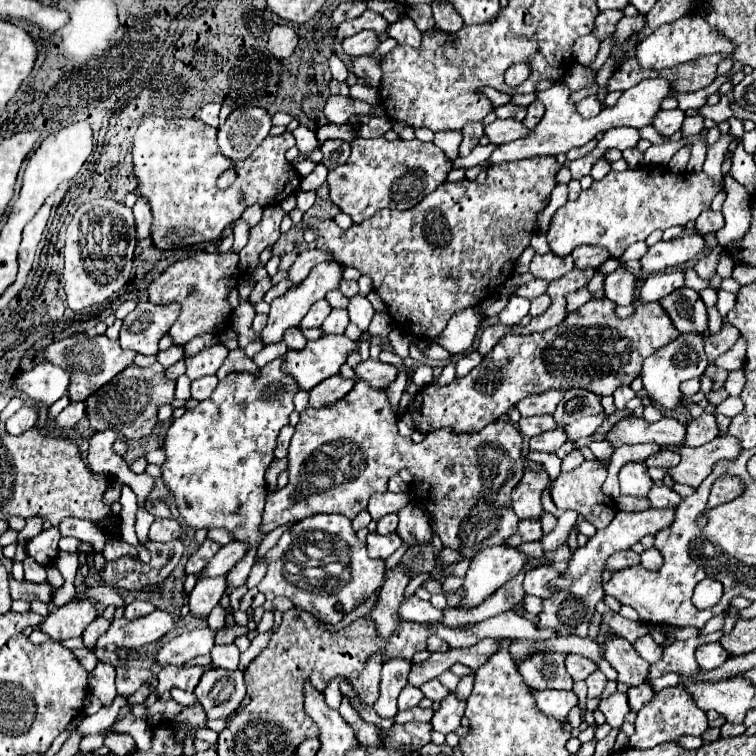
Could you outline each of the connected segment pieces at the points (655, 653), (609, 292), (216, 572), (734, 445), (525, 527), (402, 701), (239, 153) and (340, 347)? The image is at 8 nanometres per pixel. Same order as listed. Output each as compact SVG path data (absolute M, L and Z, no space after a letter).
M650 634L638 638L638 640L634 642L634 648L636 648L636 652L638 652L644 660L648 660L650 664L654 664L654 662L658 662L658 660L662 658L662 648L652 640Z
M620 266L612 274L604 276L604 294L618 306L628 306L634 300L634 282L636 276Z
M232 542L228 546L222 546L218 550L218 554L204 568L204 576L222 576L222 574L230 572L230 568L246 556L248 548L250 548L248 542Z
M722 436L714 438L712 442L700 446L700 448L682 448L682 460L674 468L648 468L648 474L654 482L662 480L666 474L678 482L678 484L688 484L692 488L698 488L700 482L708 476L712 470L712 464L716 460L732 460L730 456L740 454L740 442L732 440L732 436Z
M520 520L518 532L506 540L506 546L518 548L522 542L534 542L542 538L542 526L538 520Z
M406 686L400 696L398 696L398 708L400 710L408 710L408 708L414 708L418 706L418 702L424 698L424 694L420 692L420 688L414 688L414 686Z
M264 108L234 110L218 130L220 152L232 162L246 160L268 136L270 126L270 114Z
M330 334L310 340L304 350L286 354L284 372L292 374L302 390L312 390L322 380L338 374L354 350L356 342L344 334Z

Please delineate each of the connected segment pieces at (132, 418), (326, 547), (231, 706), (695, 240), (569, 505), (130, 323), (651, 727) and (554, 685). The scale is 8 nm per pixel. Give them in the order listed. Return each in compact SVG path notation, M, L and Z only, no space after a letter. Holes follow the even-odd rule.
M152 364L146 368L140 366L128 366L128 370L120 372L112 382L96 390L88 400L86 400L86 416L90 418L90 426L98 432L110 428L114 430L120 438L128 440L140 440L148 436L158 422L156 414L158 408L164 404L170 404L174 400L174 386L176 382L166 378L164 366L162 364Z
M320 514L310 516L308 520L296 522L290 530L286 530L274 548L266 554L268 570L264 580L258 584L262 594L284 596L292 600L292 604L300 610L314 614L324 624L338 624L346 614L354 612L360 604L378 596L380 600L380 580L384 580L386 564L384 560L372 560L366 554L366 544L358 540L352 524L346 516L340 514ZM308 550L322 552L322 564L306 564L308 560L316 560L308 556ZM336 562L336 580L330 578L326 564Z
M208 670L196 686L196 696L208 720L228 718L246 696L242 670Z
M686 234L670 242L658 242L642 256L644 272L662 272L670 266L680 266L704 250L706 242L702 234Z
M584 462L572 472L560 472L560 476L552 482L552 488L550 488L554 504L560 510L578 512L580 518L592 522L596 528L606 528L612 522L612 518L616 516L616 512L618 512L616 502L612 498L608 498L600 488L602 482L606 480L606 474L608 474L608 468L604 464L600 464L600 462Z
M138 302L138 306L124 318L120 330L120 346L136 350L140 354L156 354L158 340L168 332L180 314L180 304L154 306L150 302Z
M680 682L676 686L668 686L662 688L640 712L636 718L636 732L630 736L630 746L632 748L654 748L662 742L678 742L680 736L702 736L708 728L708 720L706 720L706 712L702 708L696 706L694 698L690 696L690 692L686 690L686 686Z
M542 650L524 658L518 668L524 680L536 690L572 690L574 680L564 668L564 652Z

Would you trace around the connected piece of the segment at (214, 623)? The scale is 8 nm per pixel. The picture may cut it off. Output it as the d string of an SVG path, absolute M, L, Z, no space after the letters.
M216 606L210 616L208 616L208 628L210 630L222 630L224 628L224 622L226 622L226 614L224 614L224 608L222 606Z

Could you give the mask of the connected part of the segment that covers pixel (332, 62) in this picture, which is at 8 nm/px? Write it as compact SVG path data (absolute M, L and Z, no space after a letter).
M333 53L333 55L331 55L331 58L329 59L329 69L332 78L340 82L347 81L347 69L335 53Z

